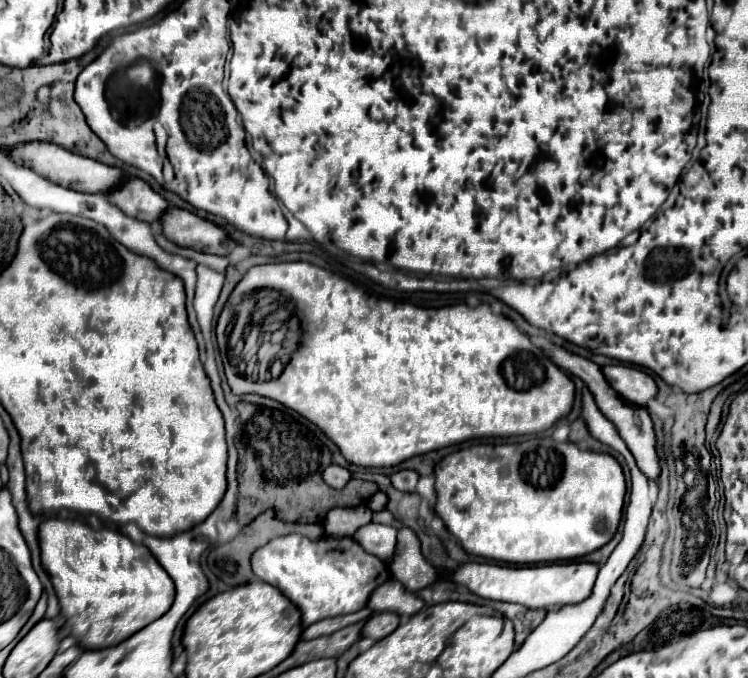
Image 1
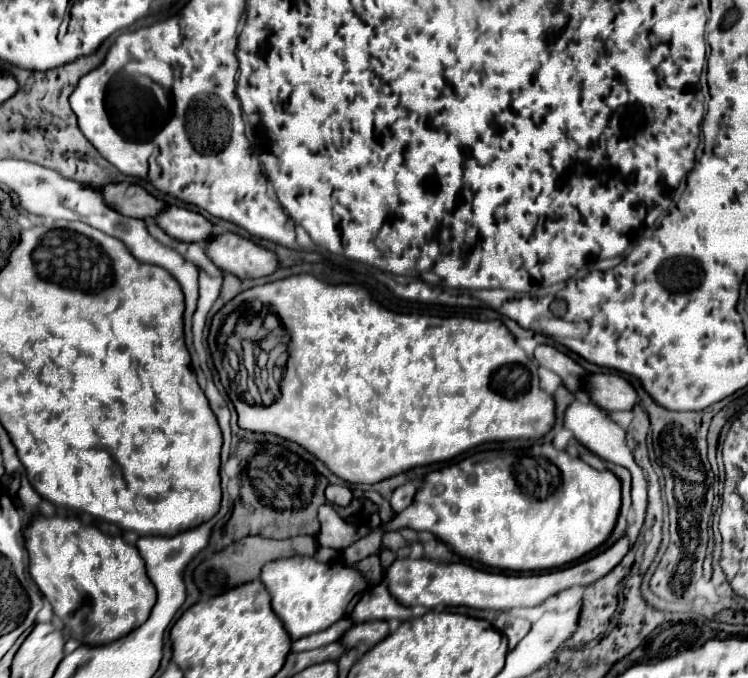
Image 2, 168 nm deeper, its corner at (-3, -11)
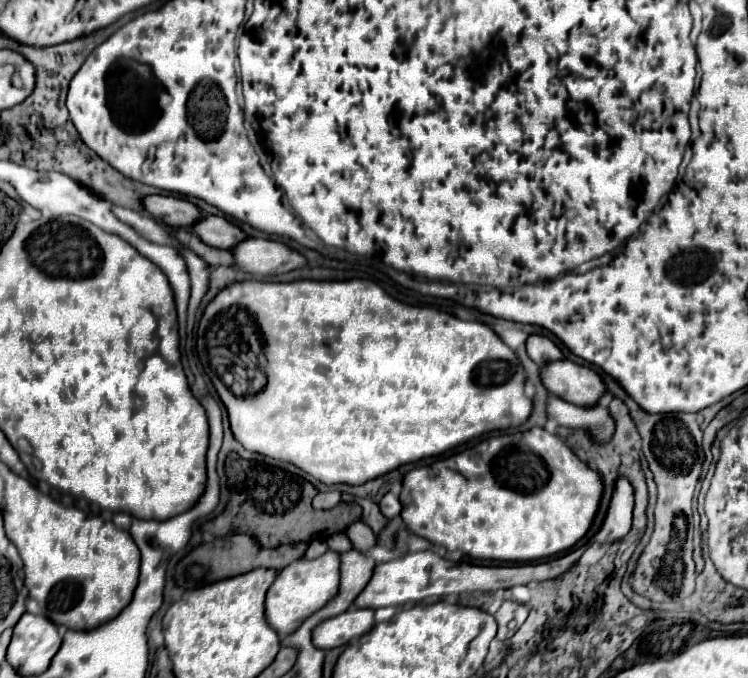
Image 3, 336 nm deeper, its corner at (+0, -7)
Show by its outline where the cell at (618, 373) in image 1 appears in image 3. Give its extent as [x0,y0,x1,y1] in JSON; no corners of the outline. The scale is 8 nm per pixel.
[540,360,606,406]

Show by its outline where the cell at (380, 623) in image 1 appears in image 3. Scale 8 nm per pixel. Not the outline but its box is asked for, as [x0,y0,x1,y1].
[312,608,374,650]

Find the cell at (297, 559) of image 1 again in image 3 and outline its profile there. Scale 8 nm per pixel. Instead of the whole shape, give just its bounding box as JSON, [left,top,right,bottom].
[266,550,340,638]

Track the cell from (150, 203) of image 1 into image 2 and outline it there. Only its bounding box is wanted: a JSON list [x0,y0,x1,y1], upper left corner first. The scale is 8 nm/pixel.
[155,206,213,242]

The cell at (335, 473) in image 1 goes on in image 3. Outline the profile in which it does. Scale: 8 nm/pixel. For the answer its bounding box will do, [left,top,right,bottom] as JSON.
[312,492,340,510]

